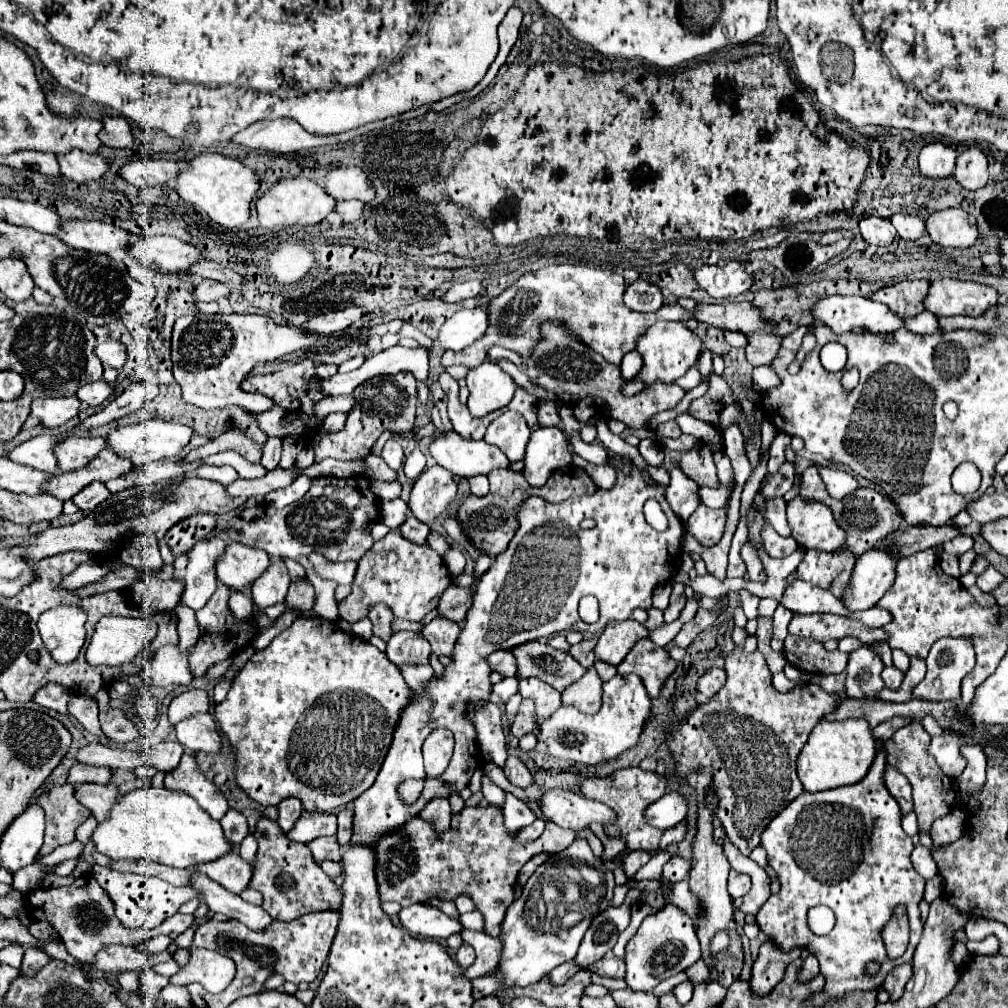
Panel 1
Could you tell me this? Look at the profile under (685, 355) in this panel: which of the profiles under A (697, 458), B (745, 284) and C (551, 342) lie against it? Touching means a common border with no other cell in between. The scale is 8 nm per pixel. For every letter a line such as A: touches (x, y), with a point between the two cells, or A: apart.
A: apart
B: apart
C: touches (643, 390)

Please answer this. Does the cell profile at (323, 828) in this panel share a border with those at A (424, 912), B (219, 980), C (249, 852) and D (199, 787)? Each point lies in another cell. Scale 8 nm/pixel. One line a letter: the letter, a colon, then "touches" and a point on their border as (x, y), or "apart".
A: apart
B: apart
C: apart
D: apart

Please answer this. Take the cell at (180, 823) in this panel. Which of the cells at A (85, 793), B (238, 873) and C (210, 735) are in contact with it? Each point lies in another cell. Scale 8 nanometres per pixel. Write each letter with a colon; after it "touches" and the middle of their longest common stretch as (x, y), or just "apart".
A: touches (111, 810)
B: touches (214, 860)
C: apart

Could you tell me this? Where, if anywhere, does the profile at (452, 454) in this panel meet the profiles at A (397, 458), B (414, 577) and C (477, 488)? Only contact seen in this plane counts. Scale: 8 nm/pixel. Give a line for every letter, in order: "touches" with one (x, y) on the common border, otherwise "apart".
A: apart
B: apart
C: touches (478, 476)

